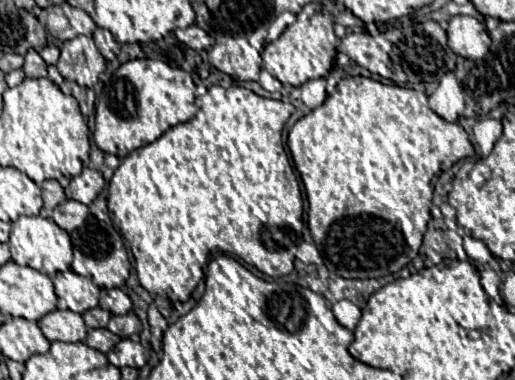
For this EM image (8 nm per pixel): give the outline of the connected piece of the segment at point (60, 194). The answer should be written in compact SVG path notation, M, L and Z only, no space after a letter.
M46 180L40 188L42 188L42 198L44 198L46 210L54 210L58 204L62 204L66 200L64 190L56 180Z

